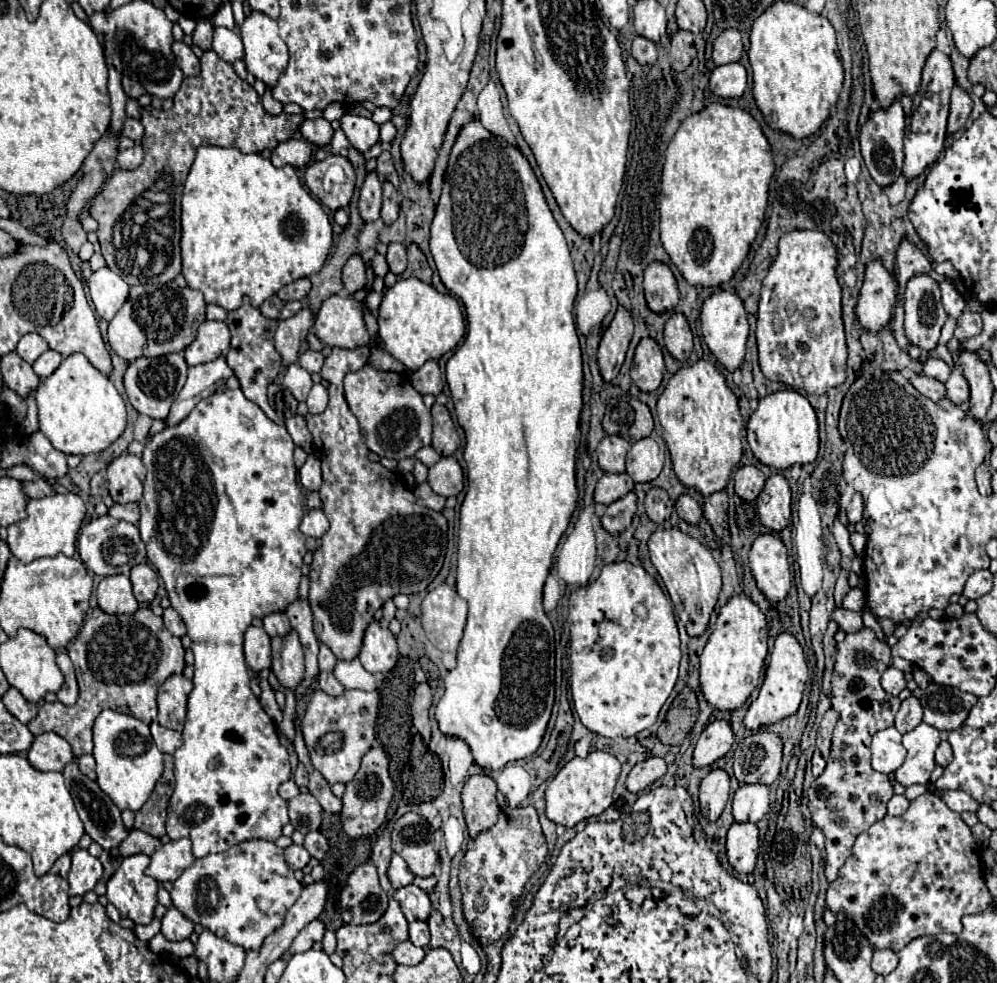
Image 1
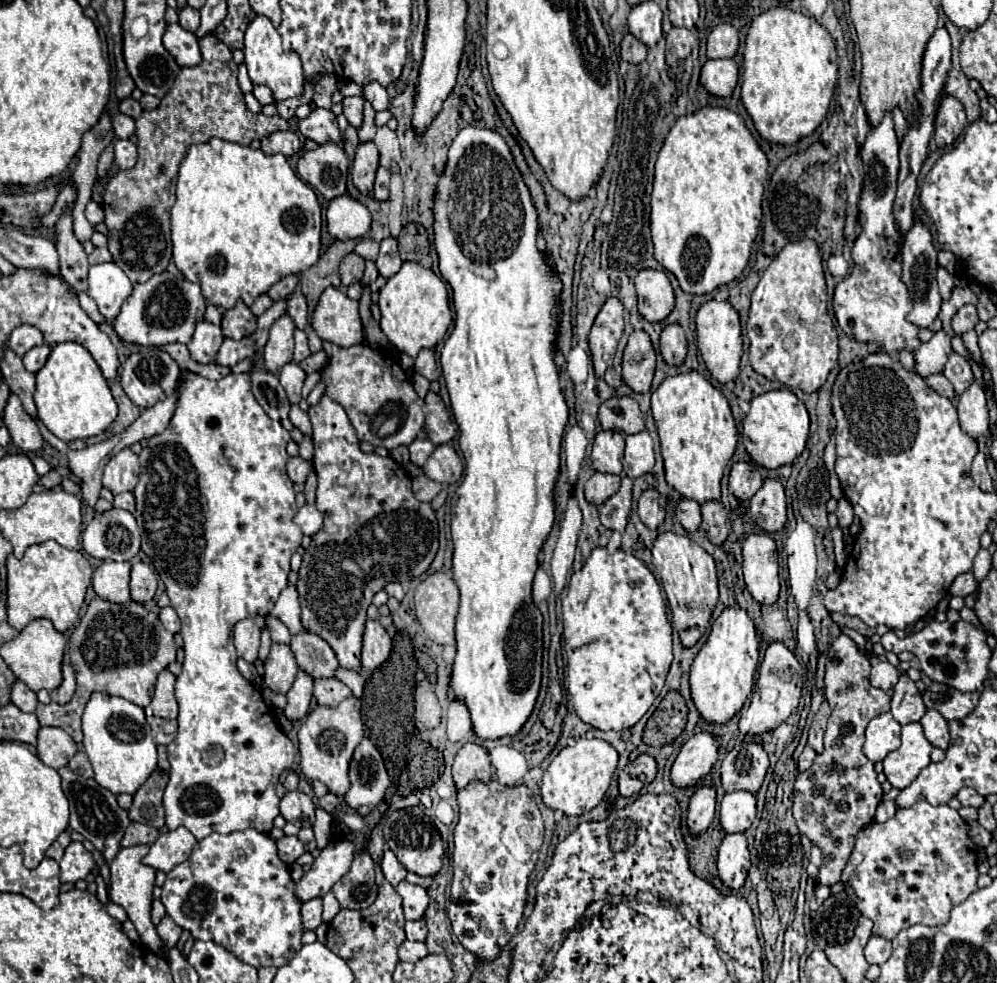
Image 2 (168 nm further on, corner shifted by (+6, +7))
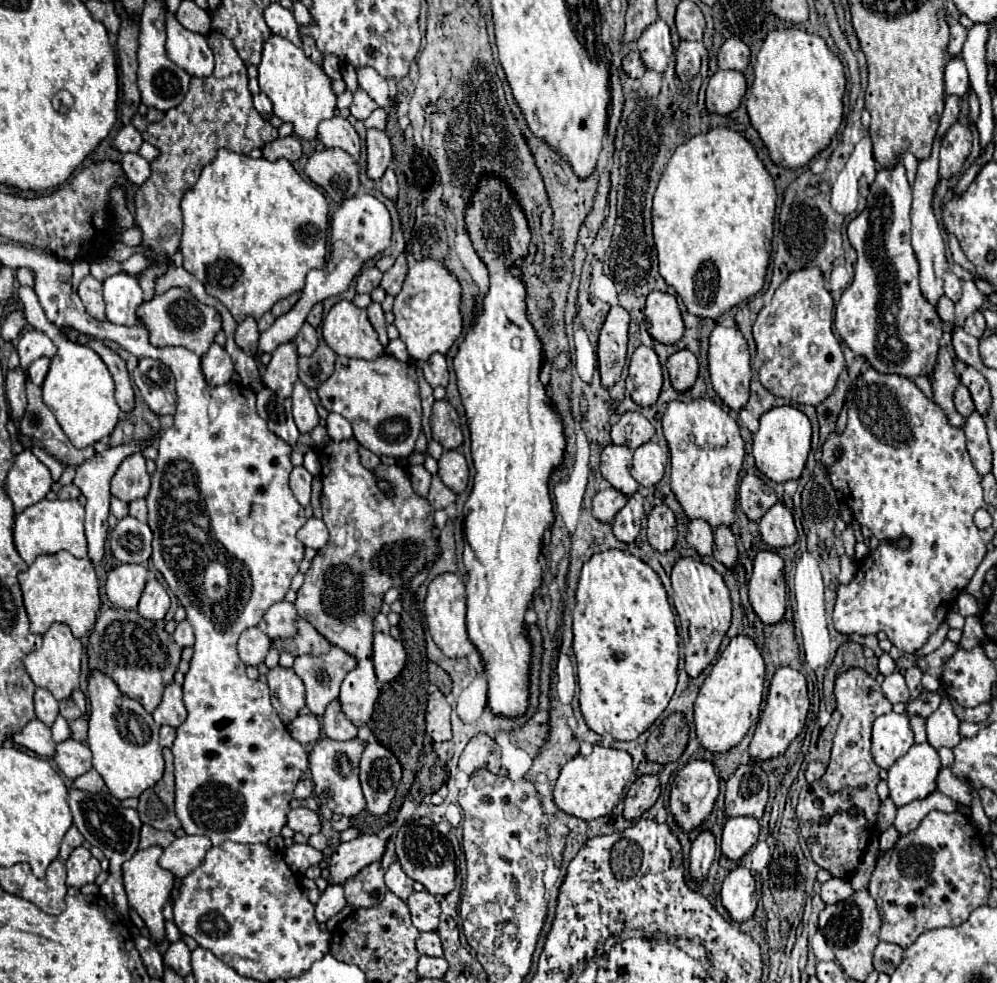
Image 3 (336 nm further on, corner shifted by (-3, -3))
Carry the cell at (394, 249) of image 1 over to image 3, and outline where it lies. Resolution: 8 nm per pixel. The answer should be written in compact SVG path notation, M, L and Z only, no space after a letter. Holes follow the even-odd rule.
M400 254L400 256L396 258L396 264L394 264L390 270L384 272L384 278L382 278L382 284L380 284L380 286L386 290L386 294L396 296L396 294L400 292L400 288L402 288L402 282L404 282L406 274L408 274L406 254Z

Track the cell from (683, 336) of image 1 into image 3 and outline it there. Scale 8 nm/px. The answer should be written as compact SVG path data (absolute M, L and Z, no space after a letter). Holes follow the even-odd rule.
M682 348L678 352L674 352L668 362L666 362L666 368L668 368L668 374L670 374L670 380L672 380L672 386L680 392L688 390L694 380L696 380L696 374L698 374L698 360L696 356L688 350L688 348Z

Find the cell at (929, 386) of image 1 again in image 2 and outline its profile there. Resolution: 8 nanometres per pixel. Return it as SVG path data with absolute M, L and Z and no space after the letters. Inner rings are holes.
M931 374L929 378L925 378L925 382L937 392L937 394L941 394L941 396L945 396L945 398L955 398L957 394L955 394L955 390L953 390L953 386L951 386L951 382L943 376L943 374Z

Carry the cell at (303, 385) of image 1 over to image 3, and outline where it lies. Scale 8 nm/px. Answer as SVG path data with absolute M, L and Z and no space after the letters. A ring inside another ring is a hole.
M300 380L294 384L294 392L292 392L292 414L294 414L296 426L302 434L310 432L318 424L316 406L310 400L308 388Z

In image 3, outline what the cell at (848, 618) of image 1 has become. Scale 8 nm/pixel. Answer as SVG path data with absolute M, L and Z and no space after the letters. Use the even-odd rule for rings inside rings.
M850 634L850 638L862 646L868 646L874 650L876 656L882 656L882 648L878 646L878 638L874 634L868 634L868 636L860 636L860 634Z

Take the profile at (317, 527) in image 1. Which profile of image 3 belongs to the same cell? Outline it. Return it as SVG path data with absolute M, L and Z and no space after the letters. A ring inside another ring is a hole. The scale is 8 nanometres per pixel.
M310 518L300 530L298 530L298 540L304 546L310 546L314 550L320 550L328 542L328 528L320 518Z

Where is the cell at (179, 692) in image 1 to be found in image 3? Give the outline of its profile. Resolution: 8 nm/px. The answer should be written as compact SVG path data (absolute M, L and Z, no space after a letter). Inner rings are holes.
M176 682L168 684L164 690L164 698L160 706L152 712L154 721L160 725L180 726L186 720L186 708L182 702L182 686Z

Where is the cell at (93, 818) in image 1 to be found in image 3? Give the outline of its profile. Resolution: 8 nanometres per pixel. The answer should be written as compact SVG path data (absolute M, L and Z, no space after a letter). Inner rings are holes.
M74 786L68 790L68 804L70 804L72 816L74 816L74 826L84 836L84 840L88 840L92 846L100 848L104 852L104 856L110 860L108 880L100 886L100 894L116 910L118 916L128 918L128 900L126 900L124 886L122 886L122 864L126 860L130 860L138 850L138 836L140 836L140 826L142 826L138 812L124 808L120 804L120 800L116 800L110 794L84 792Z

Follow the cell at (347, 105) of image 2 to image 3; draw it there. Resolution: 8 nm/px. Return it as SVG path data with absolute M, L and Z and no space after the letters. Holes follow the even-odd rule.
M358 88L358 90L354 92L354 102L352 102L352 106L350 106L352 116L354 116L356 120L366 120L366 118L372 114L372 110L376 110L376 102L370 100L368 94Z

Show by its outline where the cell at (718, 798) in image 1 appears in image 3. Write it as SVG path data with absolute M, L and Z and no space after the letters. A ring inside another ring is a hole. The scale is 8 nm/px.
M702 830L692 842L690 850L690 872L694 878L704 880L708 876L710 864L714 860L714 850L716 850L716 838L712 830Z

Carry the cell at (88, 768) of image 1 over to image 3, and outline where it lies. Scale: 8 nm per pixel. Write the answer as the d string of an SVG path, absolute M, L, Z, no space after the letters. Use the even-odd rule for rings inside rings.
M88 770L86 774L82 774L80 778L74 780L74 786L80 788L80 790L88 790L88 792L102 792L104 780L96 770Z

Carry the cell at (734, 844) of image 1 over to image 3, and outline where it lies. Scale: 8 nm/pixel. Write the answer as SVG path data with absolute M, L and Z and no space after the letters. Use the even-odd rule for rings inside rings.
M736 866L730 870L726 880L722 882L722 904L728 914L736 920L748 920L754 916L756 910L756 882L752 872L746 866Z

